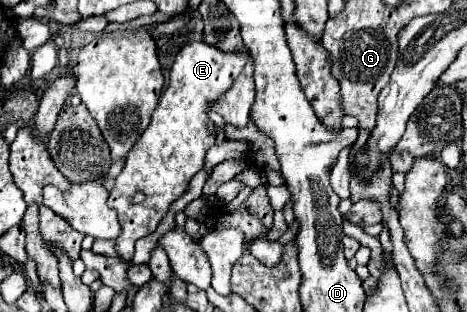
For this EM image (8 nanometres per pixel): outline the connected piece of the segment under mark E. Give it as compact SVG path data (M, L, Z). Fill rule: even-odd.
M203 41L187 43L177 53L169 73L169 85L159 99L151 123L127 153L125 169L115 179L115 187L109 195L109 207L117 211L121 225L121 235L117 237L115 247L119 259L131 261L135 241L157 229L169 211L169 205L185 193L191 177L203 169L205 153L215 145L215 133L211 129L213 123L207 119L205 109L211 99L217 99L223 91L227 91L227 87L231 87L247 63L247 57L247 51L225 53ZM137 191L145 195L145 201L133 203L133 195Z

